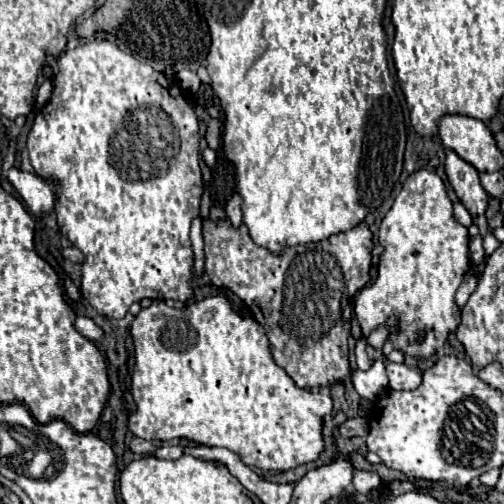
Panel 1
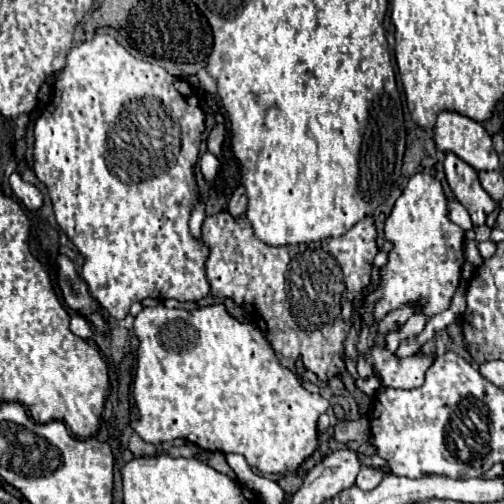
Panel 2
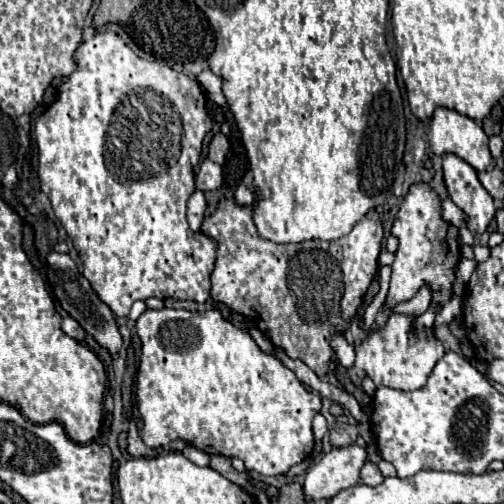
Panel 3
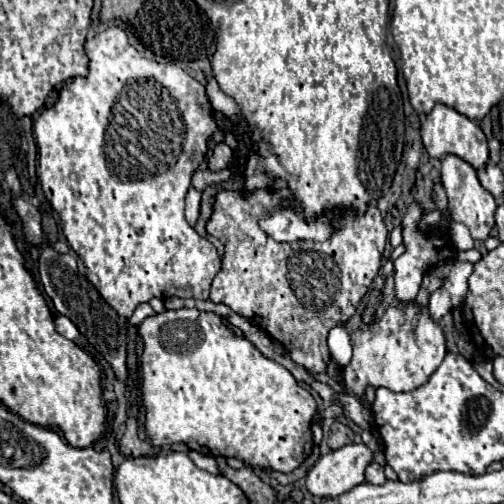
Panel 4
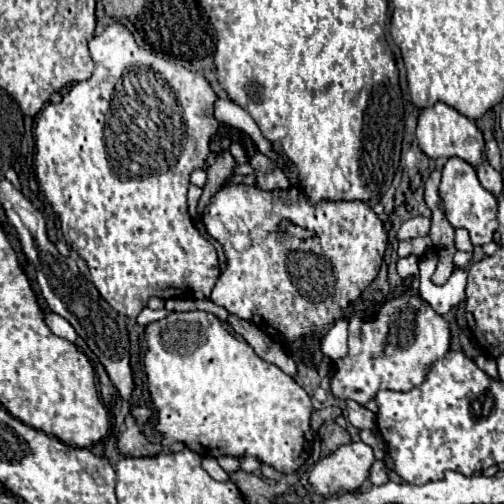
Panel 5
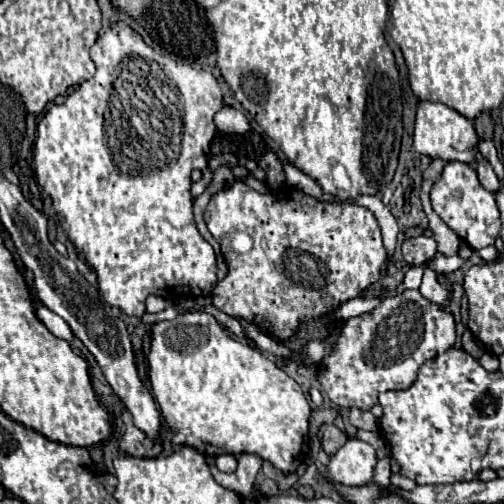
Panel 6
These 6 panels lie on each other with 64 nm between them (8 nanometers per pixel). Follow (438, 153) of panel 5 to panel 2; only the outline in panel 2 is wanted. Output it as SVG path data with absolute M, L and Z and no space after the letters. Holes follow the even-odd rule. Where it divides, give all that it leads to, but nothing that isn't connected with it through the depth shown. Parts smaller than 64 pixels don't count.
M440 112L434 124L434 142L440 152L454 152L476 170L498 170L498 154L492 150L492 140L480 122L458 112Z

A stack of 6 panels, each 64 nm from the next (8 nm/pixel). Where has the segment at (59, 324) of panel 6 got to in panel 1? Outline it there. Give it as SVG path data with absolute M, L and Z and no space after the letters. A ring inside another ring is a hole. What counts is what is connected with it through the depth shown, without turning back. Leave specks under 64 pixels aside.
M78 316L76 318L76 322L74 322L74 328L82 334L82 336L86 336L86 338L90 338L90 340L94 340L94 342L98 342L100 338L102 338L102 328L98 328L90 318L86 318L86 316Z

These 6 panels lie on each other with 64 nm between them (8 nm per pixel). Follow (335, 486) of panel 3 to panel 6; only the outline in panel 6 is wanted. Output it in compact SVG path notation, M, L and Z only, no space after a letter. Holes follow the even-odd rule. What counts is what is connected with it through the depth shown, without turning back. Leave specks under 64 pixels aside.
M350 438L330 458L326 472L330 482L338 482L344 486L362 486L372 480L376 462L378 462L376 452L368 442Z

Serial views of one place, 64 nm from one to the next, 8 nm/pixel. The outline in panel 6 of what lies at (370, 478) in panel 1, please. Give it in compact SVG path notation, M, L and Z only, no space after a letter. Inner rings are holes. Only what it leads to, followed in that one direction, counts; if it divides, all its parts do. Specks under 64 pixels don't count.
M384 456L382 460L378 460L376 468L374 468L374 478L376 484L380 484L382 488L390 486L390 456Z

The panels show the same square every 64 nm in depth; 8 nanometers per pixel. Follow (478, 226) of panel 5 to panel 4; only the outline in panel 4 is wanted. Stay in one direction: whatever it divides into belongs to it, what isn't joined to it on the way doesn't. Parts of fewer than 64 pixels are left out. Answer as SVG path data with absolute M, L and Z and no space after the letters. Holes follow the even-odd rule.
M446 156L442 160L442 186L446 190L446 196L448 196L448 212L450 212L450 218L454 222L462 222L474 240L486 240L490 236L490 230L494 228L494 212L496 212L496 202L494 202L494 196L482 188L482 184L478 182L478 176L476 176L476 170L460 160L458 156Z

